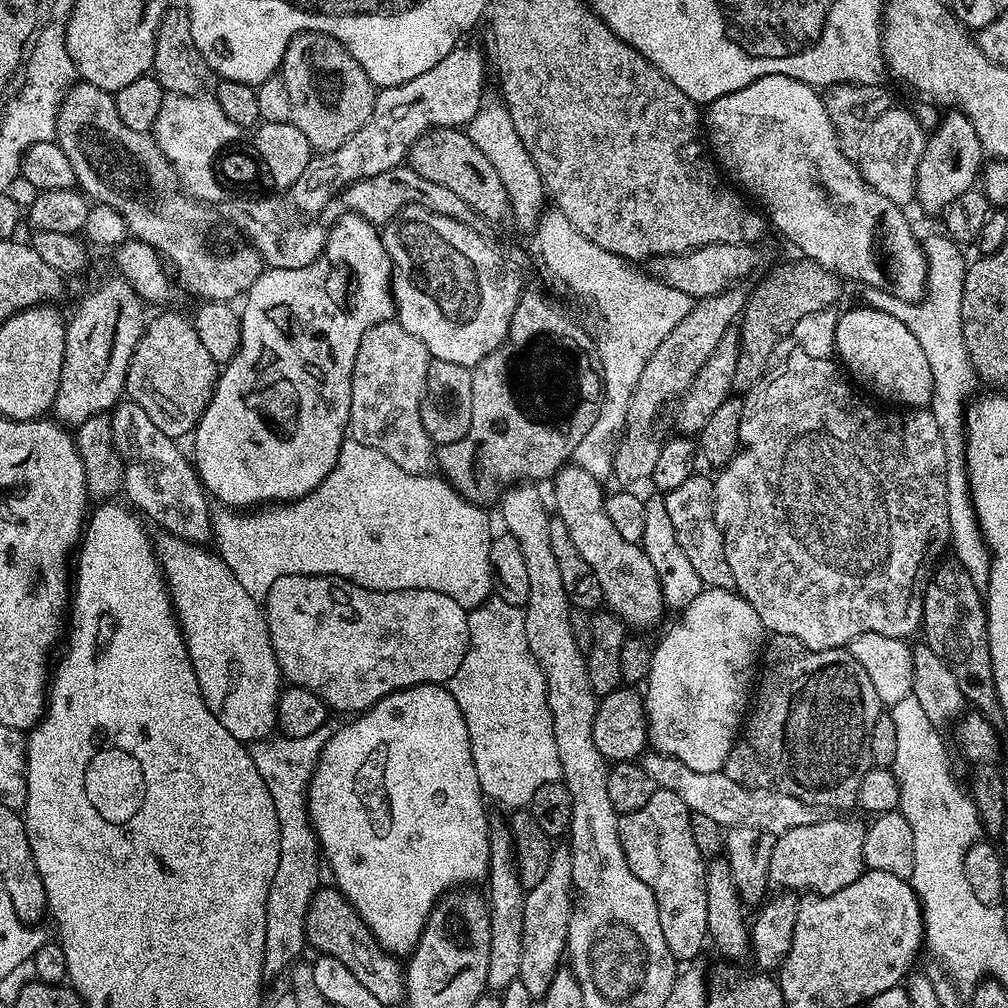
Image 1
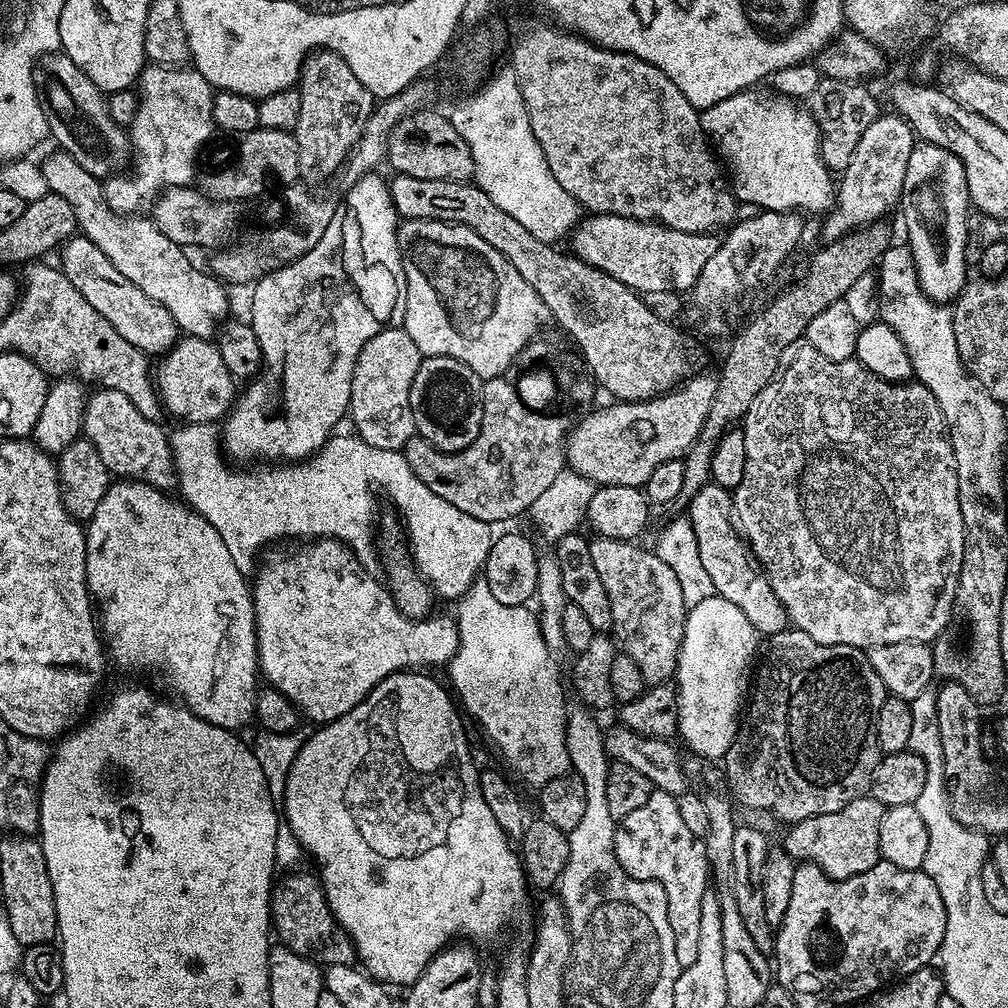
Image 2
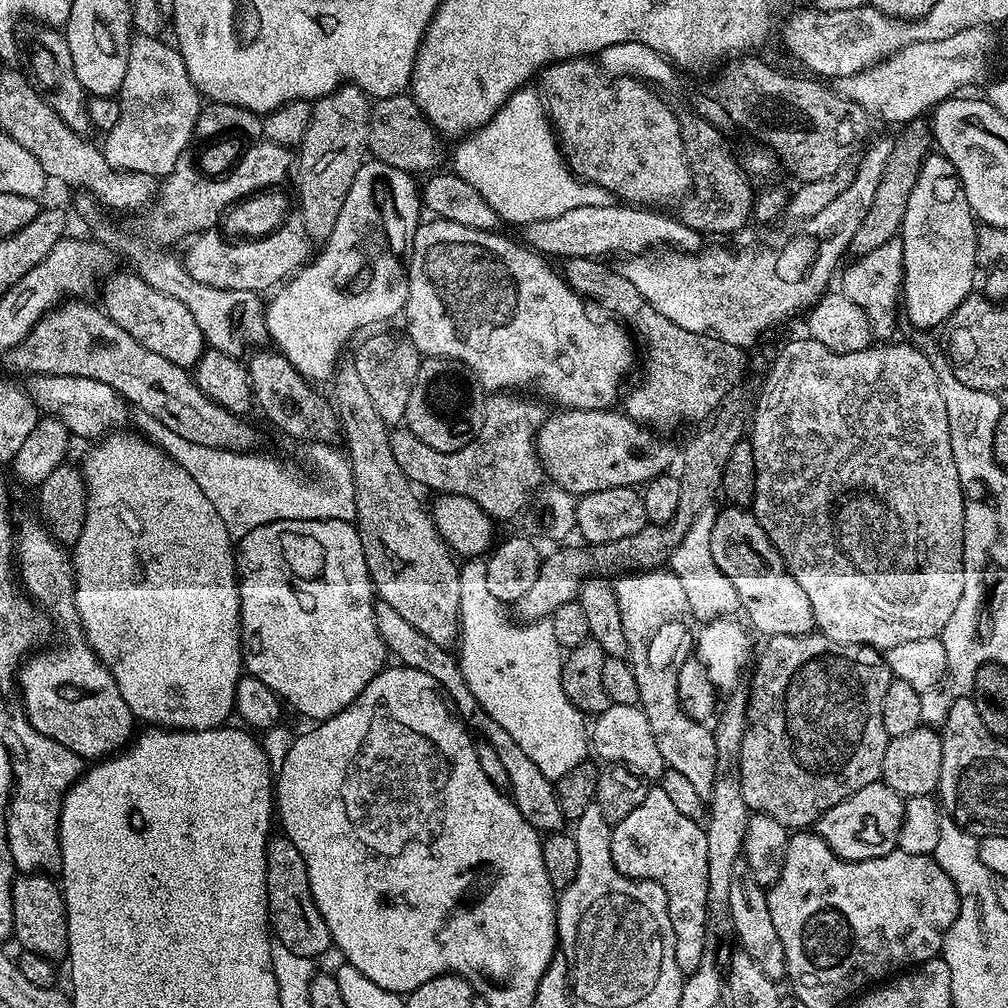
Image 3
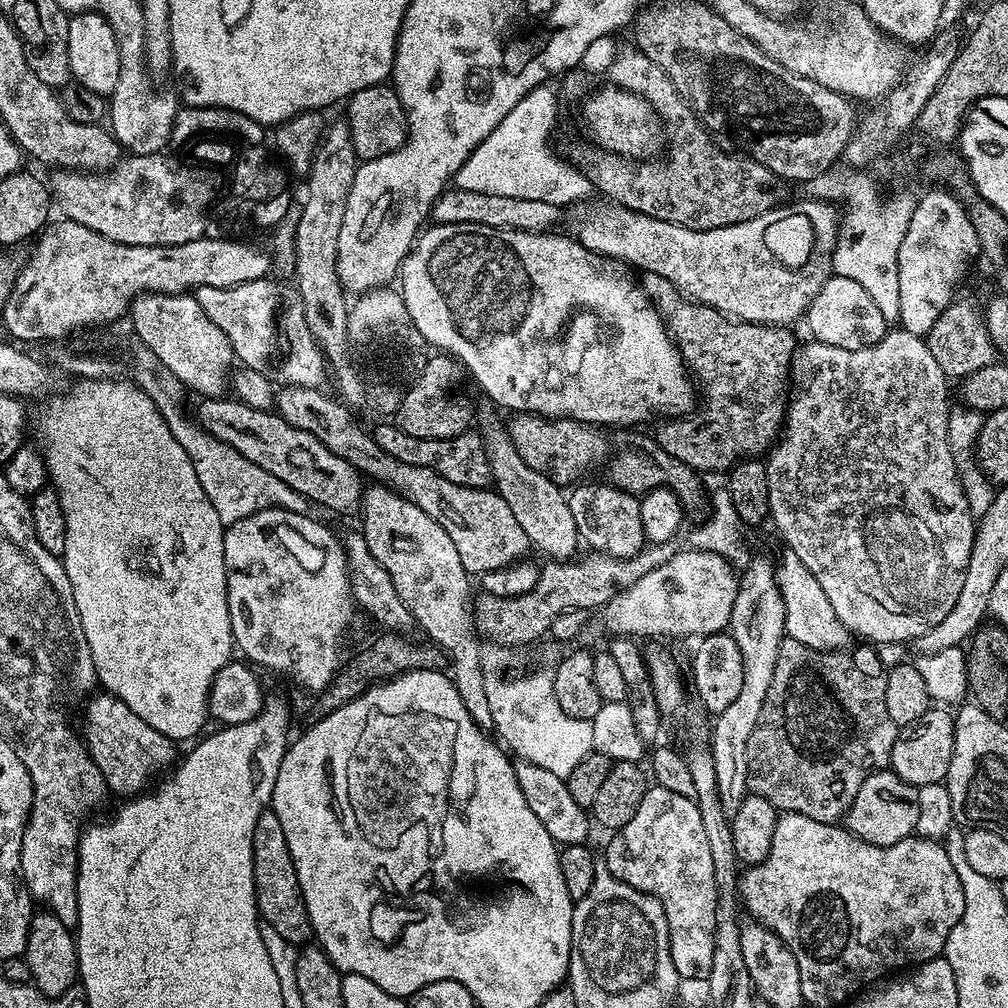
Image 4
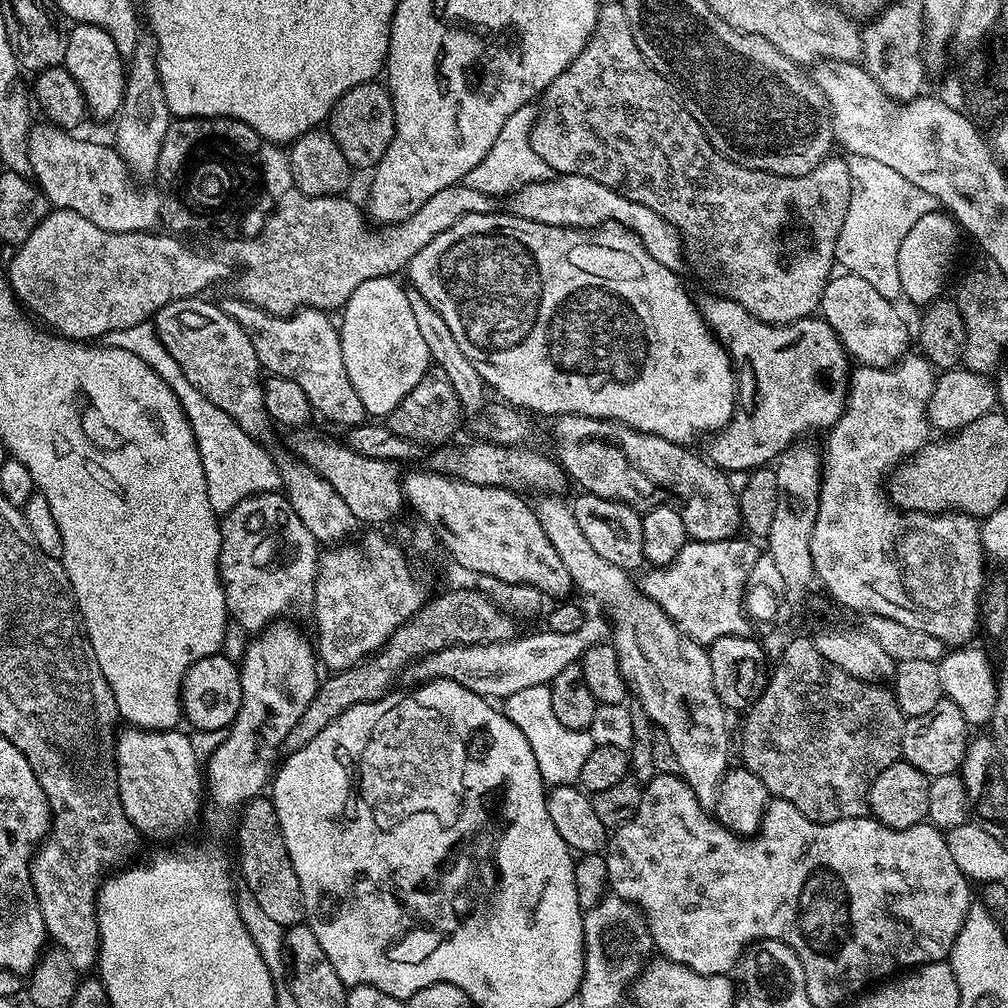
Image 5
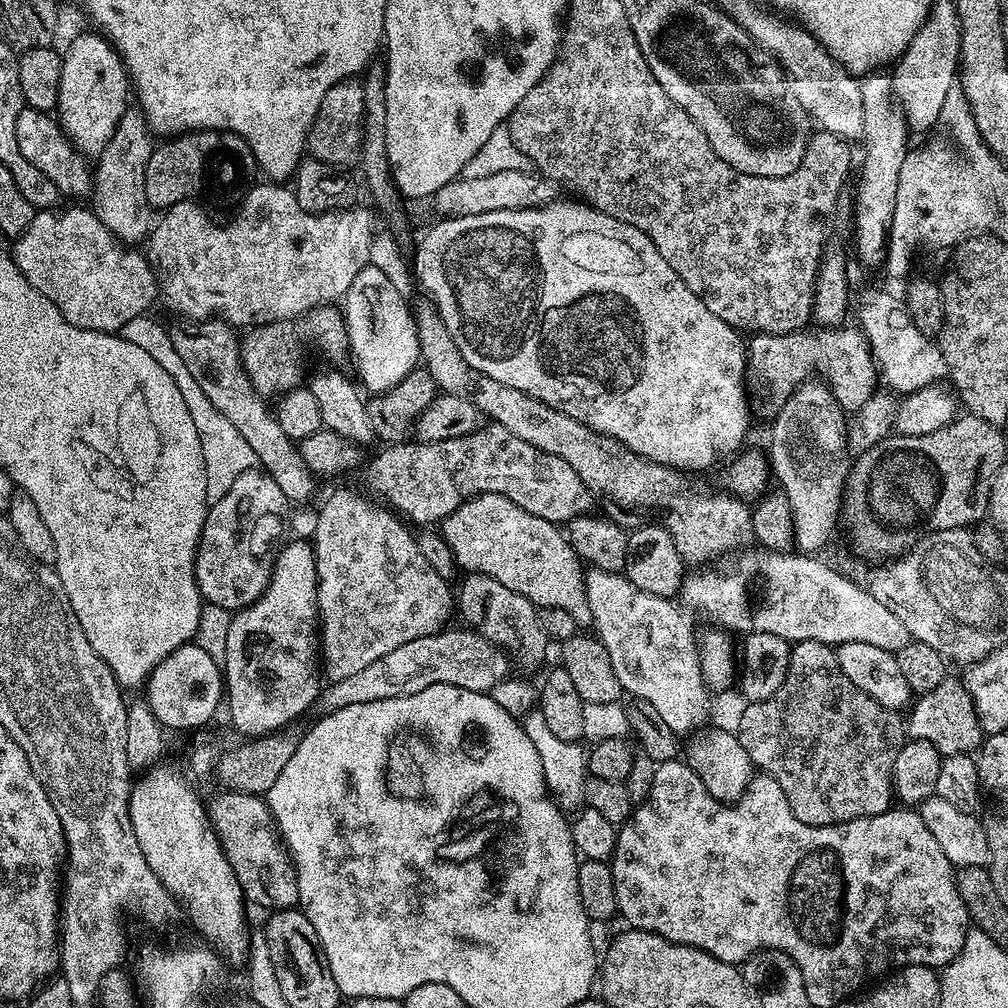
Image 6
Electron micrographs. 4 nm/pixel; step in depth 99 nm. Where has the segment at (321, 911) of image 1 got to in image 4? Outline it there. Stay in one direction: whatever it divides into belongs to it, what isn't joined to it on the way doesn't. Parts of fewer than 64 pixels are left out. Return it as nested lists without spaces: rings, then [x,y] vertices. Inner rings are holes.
[[[265,810],[258,818],[258,826],[254,826],[254,878],[256,879],[256,907],[260,909],[260,919],[269,924],[295,946],[304,946],[313,939],[310,914],[300,895],[298,874],[294,874],[294,858],[290,858],[290,846],[286,846],[286,834],[282,830],[282,822],[278,822],[278,814]]]

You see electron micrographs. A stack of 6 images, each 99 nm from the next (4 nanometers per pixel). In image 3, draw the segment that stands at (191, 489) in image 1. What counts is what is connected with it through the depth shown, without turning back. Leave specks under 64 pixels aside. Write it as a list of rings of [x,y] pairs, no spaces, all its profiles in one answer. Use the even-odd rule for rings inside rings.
[[[33,375],[26,391],[36,403],[41,413],[59,419],[68,427],[73,437],[81,436],[87,442],[96,442],[113,430],[125,427],[128,420],[129,405],[106,382],[81,376],[37,376]]]

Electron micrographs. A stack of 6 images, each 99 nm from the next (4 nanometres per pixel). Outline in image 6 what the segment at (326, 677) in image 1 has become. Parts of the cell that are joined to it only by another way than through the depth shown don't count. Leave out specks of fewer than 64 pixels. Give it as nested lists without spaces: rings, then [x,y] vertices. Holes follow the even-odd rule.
[[[259,467],[240,474],[227,494],[210,505],[196,551],[196,581],[209,605],[249,608],[267,590],[278,545],[288,528],[288,508],[282,486]]]

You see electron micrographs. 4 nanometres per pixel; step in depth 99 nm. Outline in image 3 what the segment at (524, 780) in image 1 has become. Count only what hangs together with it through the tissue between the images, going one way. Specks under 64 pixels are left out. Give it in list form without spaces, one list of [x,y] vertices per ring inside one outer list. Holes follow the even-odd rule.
[[[468,558],[459,565],[462,598],[460,599],[460,635],[458,637],[458,659],[462,678],[466,686],[470,686],[470,694],[478,698],[478,702],[522,746],[526,758],[542,770],[547,780],[553,782],[566,774],[566,770],[574,770],[578,762],[582,762],[590,752],[590,728],[586,723],[585,713],[579,712],[570,698],[566,698],[566,690],[562,690],[562,666],[565,653],[560,647],[558,637],[554,635],[551,619],[517,622],[510,615],[509,609],[486,587],[487,559]]]

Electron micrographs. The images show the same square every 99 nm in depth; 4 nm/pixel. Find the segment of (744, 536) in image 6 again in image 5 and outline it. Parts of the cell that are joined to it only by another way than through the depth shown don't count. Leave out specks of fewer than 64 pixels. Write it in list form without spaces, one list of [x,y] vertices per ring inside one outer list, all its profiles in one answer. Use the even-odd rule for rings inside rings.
[[[566,414],[565,416],[555,417],[553,424],[556,424],[552,428],[552,436],[556,439],[557,453],[555,452],[555,455],[558,457],[558,463],[560,467],[564,469],[567,479],[571,481],[571,483],[573,480],[574,483],[581,484],[581,489],[583,489],[584,492],[592,492],[595,496],[617,500],[618,502],[628,504],[631,508],[635,508],[637,510],[647,510],[650,508],[657,508],[660,504],[668,504],[672,508],[676,508],[678,510],[678,514],[682,518],[682,526],[686,526],[686,534],[693,541],[730,539],[735,537],[737,533],[741,531],[740,502],[738,499],[737,489],[734,487],[734,484],[732,488],[731,482],[728,481],[731,479],[729,479],[725,473],[721,472],[720,469],[715,468],[715,466],[713,466],[707,458],[701,455],[701,453],[699,456],[698,453],[691,452],[693,450],[691,447],[682,444],[675,444],[666,438],[658,438],[654,434],[639,432],[630,426],[618,423],[617,420],[599,420],[593,416],[575,416],[574,414]]]

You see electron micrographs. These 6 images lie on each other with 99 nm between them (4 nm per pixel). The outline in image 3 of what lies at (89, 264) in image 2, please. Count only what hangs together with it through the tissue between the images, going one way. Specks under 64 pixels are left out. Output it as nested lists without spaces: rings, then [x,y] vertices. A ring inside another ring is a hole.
[[[113,271],[103,281],[102,307],[108,317],[118,322],[118,326],[122,326],[130,338],[138,338],[146,350],[154,350],[154,354],[162,354],[162,358],[183,368],[195,369],[200,355],[206,351],[206,345],[198,322],[194,322],[194,314],[190,314],[190,310],[186,310],[178,298],[170,298],[170,294],[162,294],[162,290],[154,290],[154,286],[147,284],[135,271],[127,271]]]

